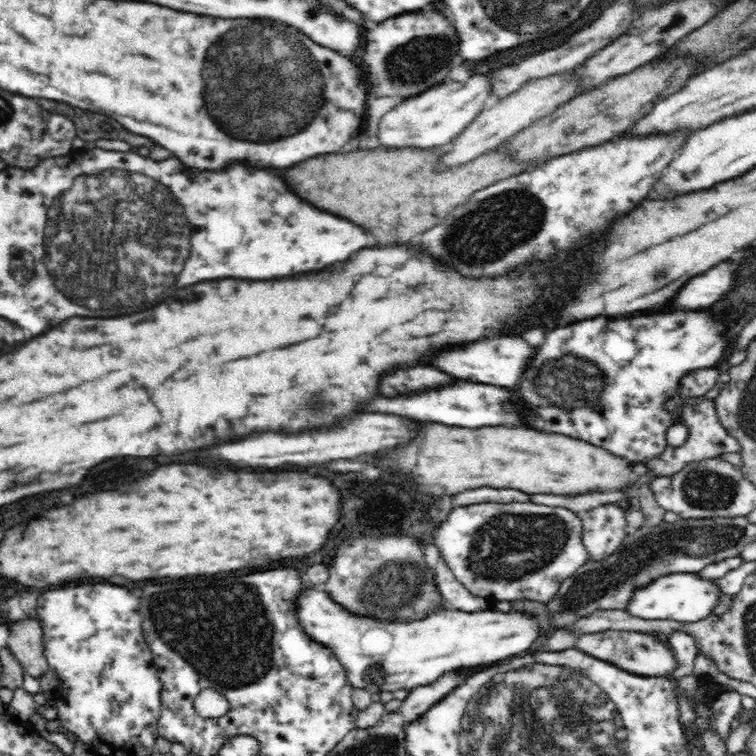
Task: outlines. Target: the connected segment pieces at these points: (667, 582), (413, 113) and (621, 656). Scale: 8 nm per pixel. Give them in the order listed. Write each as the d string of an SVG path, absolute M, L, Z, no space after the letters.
M694 573L670 574L660 576L644 588L636 588L624 611L644 620L697 621L712 614L721 592L714 580L700 578Z
M471 75L466 82L447 80L436 87L404 100L394 106L390 114L384 114L376 126L376 136L384 148L434 148L448 144L484 108L483 102L489 88L488 78Z
M607 630L604 632L584 633L577 637L575 648L610 664L616 664L622 670L636 673L638 676L672 676L678 666L675 654L672 652L667 640L659 640L659 637L650 636L643 632L628 632L619 630Z

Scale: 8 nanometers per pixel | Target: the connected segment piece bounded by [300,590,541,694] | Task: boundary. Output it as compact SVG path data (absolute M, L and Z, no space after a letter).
M312 590L308 596L304 596L304 624L308 624L308 632L316 636L316 641L322 644L332 644L336 648L336 657L346 670L346 676L353 688L365 688L372 694L377 692L393 692L398 689L412 690L417 686L434 682L444 672L451 670L457 672L461 668L485 665L492 666L508 656L521 655L524 650L532 646L541 630L538 630L536 622L532 620L532 614L508 611L498 611L496 608L479 610L478 612L464 612L449 607L440 607L430 611L419 619L380 620L372 616L358 616L340 603L332 599L326 592Z

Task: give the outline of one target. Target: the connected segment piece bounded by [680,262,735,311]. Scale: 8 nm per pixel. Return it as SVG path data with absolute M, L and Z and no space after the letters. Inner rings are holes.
M733 262L730 264L718 264L710 272L704 272L704 276L696 276L688 288L684 288L684 296L680 296L680 310L696 310L704 308L714 302L720 302L727 290L735 281ZM730 268L730 270L728 270ZM730 274L730 278L728 278Z

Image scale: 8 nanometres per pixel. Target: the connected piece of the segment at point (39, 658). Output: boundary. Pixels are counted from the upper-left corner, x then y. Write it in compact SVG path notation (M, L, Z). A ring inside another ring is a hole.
M20 619L8 626L7 648L26 673L40 678L48 672L42 625L37 619Z

